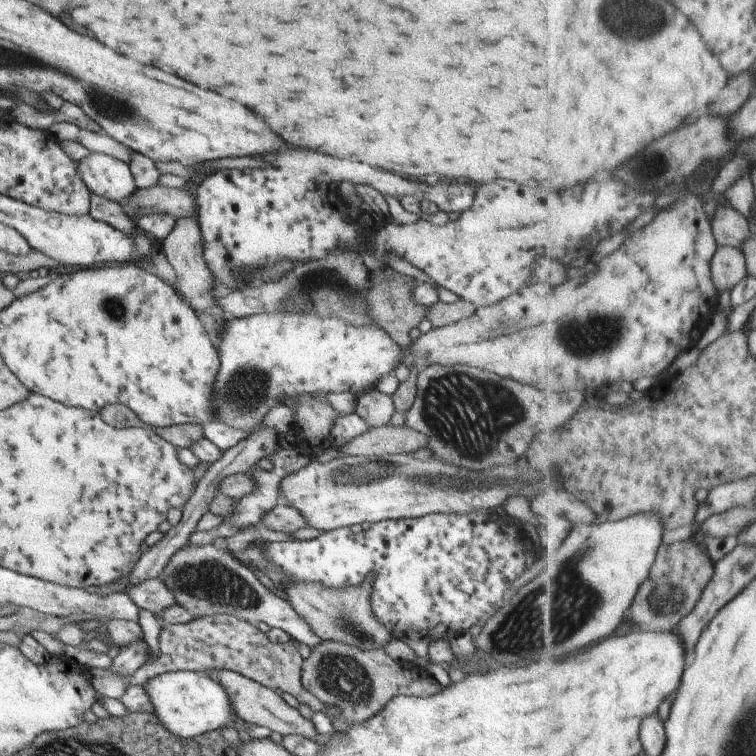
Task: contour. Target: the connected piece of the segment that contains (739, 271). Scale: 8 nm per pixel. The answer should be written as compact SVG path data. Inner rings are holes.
M719 245L712 260L712 274L719 292L732 291L748 274L745 253L733 246Z

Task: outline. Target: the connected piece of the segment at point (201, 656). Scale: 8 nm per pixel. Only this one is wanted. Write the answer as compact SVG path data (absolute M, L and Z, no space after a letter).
M217 613L211 616L200 616L183 624L163 625L159 630L157 641L160 648L157 658L143 663L131 676L111 674L101 668L88 668L93 688L101 696L119 700L127 686L143 686L143 682L147 682L149 678L157 674L173 671L205 673L207 670L215 672L225 668L274 692L280 690L281 693L291 694L297 702L305 704L311 712L321 712L321 714L327 712L324 704L301 686L302 660L297 651L297 644L292 640L284 643L272 642L256 627L255 623L249 623L231 614Z

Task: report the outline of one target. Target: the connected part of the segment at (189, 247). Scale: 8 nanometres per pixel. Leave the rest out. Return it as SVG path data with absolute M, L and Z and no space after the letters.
M183 216L183 218L175 218L175 224L171 228L171 232L165 236L161 242L161 251L165 260L173 268L175 276L177 276L178 294L181 299L186 300L187 304L195 310L195 312L208 312L215 322L216 328L223 328L224 318L221 312L221 306L217 304L217 299L211 294L211 286L213 286L213 278L211 272L207 270L207 266L203 264L201 258L201 233L199 221L193 216Z

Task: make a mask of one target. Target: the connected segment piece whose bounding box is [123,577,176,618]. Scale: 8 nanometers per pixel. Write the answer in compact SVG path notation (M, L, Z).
M159 577L147 578L137 584L131 584L129 588L123 590L123 594L129 596L135 606L149 610L155 618L161 615L161 610L167 610L169 606L176 604L173 594L167 590L167 586Z

